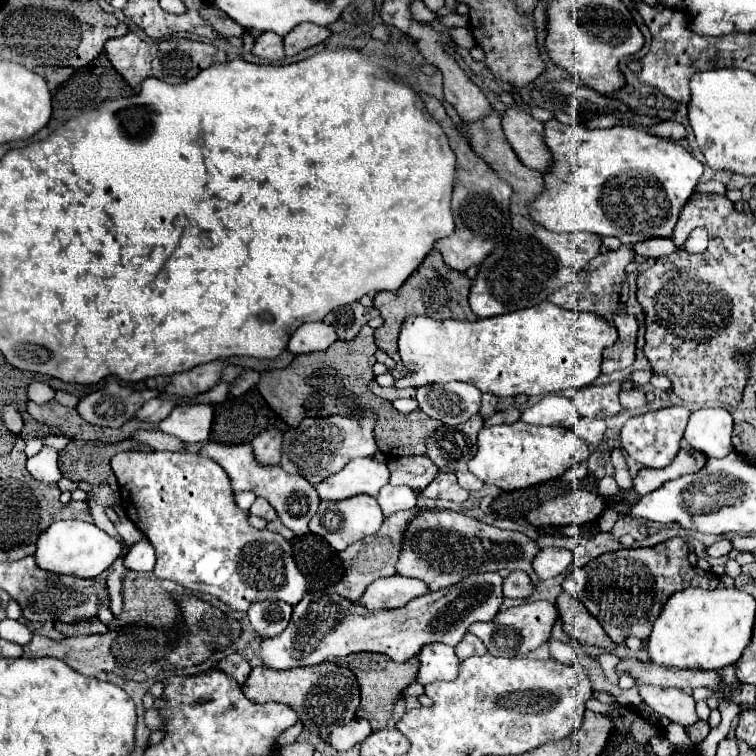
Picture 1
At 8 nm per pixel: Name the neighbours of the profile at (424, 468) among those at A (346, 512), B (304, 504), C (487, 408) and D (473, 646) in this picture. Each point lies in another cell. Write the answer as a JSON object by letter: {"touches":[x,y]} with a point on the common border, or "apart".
{"A":"apart","B":"apart","C":"apart","D":"apart"}

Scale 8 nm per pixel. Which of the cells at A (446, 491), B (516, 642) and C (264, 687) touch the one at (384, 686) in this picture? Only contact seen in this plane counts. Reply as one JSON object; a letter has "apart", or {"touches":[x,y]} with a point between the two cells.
{"A":"apart","B":"apart","C":{"touches":[358,686]}}

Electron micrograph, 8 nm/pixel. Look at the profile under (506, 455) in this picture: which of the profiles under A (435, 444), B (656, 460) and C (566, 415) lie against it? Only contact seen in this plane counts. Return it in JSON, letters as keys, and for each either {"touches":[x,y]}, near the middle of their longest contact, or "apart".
{"A":{"touches":[473,455]},"B":"apart","C":{"touches":[545,425]}}

